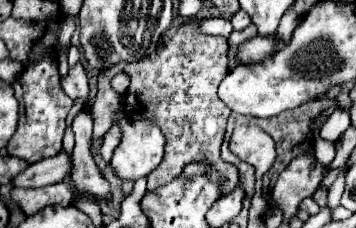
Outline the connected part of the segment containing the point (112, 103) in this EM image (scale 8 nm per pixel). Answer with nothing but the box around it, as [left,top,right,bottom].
[90,62,126,139]

